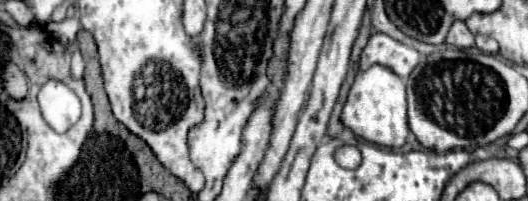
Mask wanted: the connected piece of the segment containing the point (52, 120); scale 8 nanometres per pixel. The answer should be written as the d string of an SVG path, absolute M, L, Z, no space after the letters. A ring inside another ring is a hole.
M49 80L41 88L39 108L41 108L45 122L57 132L65 132L81 116L79 98L59 80Z

